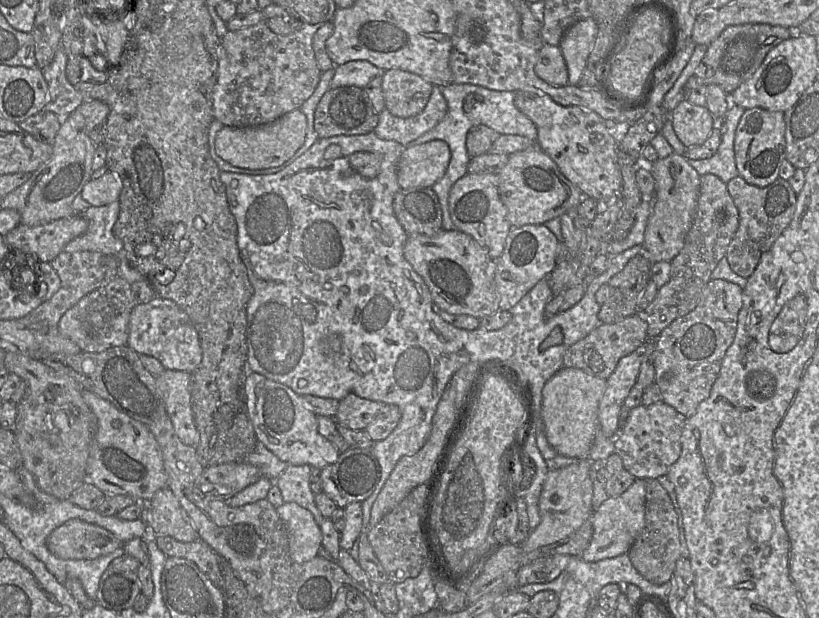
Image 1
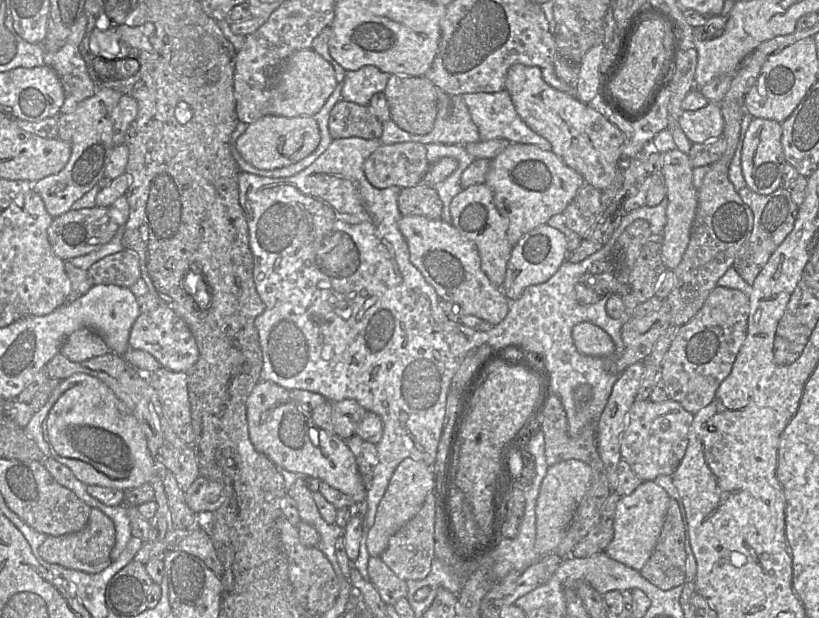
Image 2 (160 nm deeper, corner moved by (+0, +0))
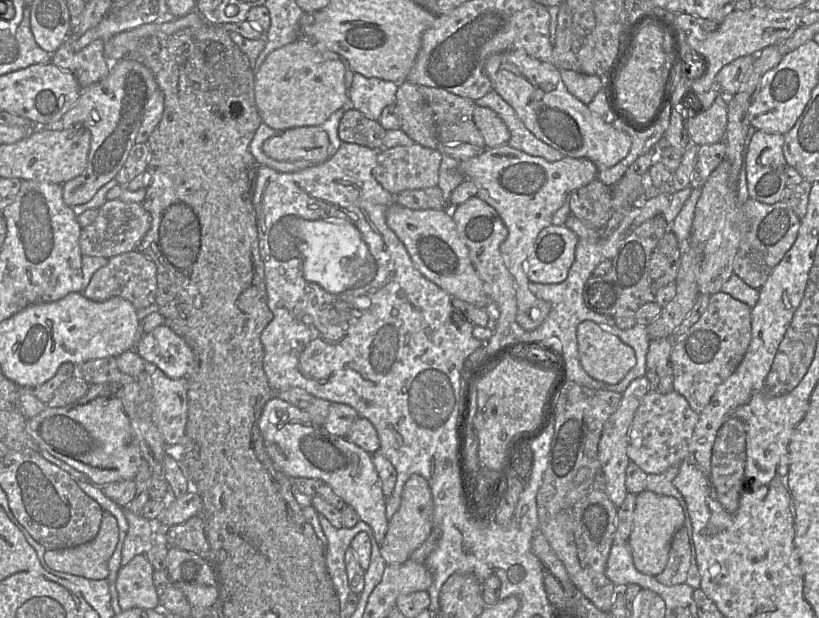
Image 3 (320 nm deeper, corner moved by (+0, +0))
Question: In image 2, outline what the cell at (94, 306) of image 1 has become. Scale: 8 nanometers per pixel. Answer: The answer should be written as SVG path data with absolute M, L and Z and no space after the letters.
M88 328L70 334L63 342L60 352L75 362L113 353L101 336Z

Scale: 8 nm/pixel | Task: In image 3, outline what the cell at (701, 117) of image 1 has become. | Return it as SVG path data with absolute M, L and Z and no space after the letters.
M719 94L713 104L705 111L692 110L690 106L695 106L693 102L687 107L686 130L693 143L698 146L706 144L714 144L724 141L726 125L728 121L728 97L724 94Z

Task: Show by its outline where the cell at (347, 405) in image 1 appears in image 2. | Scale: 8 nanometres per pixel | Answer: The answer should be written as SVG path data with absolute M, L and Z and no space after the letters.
M354 399L332 402L332 423L334 433L347 440L356 434L356 429L367 410Z

